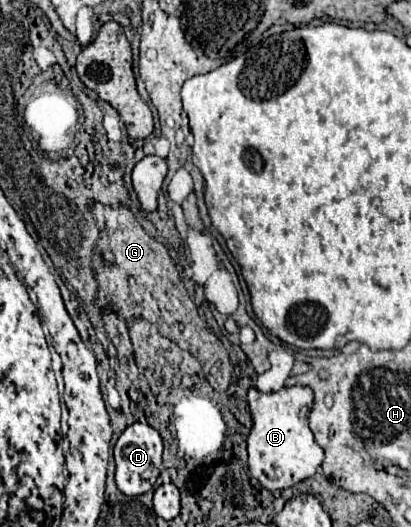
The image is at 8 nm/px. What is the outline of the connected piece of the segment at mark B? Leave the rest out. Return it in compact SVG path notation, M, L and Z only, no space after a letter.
M310 386L282 388L272 394L264 394L256 388L248 390L248 404L254 420L254 426L248 434L248 468L264 488L290 488L296 482L314 476L318 466L322 464L324 450L318 446L308 426L312 402L314 394Z

